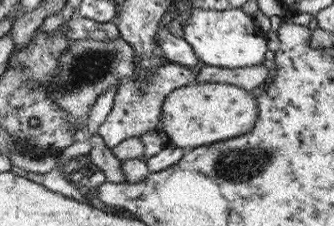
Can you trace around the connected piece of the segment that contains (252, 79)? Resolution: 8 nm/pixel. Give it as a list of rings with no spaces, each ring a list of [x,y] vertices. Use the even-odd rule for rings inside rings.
[[[264,64],[242,68],[220,68],[206,65],[201,68],[197,76],[197,83],[220,83],[232,84],[246,91],[259,88],[263,83],[267,83],[270,71]]]

